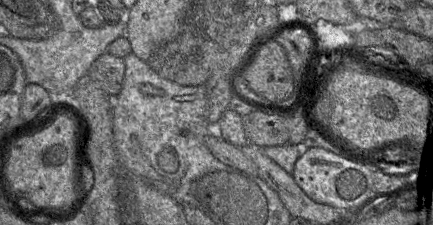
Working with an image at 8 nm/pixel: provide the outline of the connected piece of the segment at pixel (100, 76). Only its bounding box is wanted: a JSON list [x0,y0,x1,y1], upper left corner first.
[88,51,124,98]

